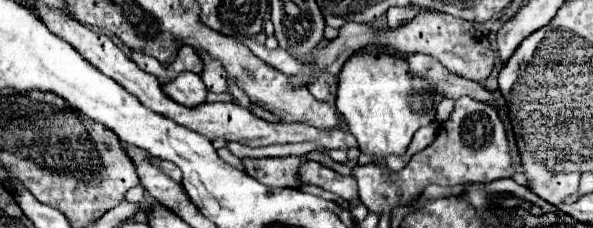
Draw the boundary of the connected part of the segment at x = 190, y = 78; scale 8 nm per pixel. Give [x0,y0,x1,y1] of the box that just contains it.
[163,72,207,108]

